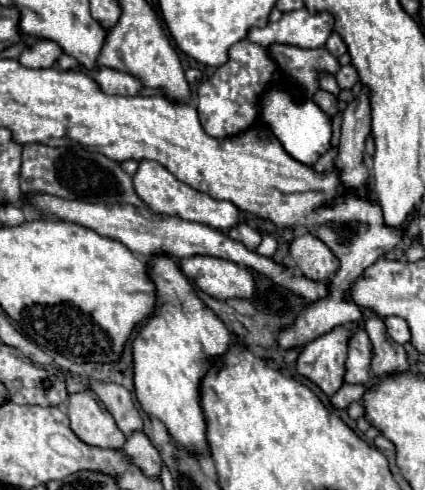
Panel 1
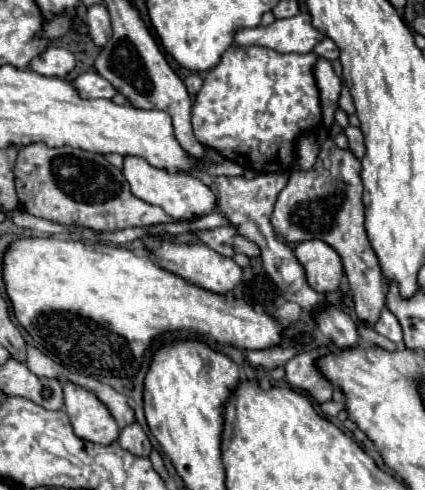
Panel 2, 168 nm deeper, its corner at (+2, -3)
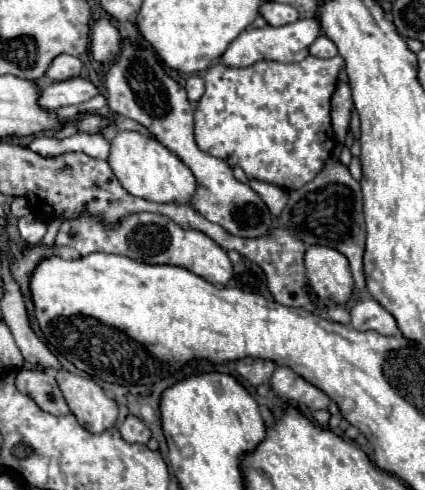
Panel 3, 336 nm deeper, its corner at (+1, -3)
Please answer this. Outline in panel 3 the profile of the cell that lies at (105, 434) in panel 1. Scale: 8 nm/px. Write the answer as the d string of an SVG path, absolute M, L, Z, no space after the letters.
M67 370L55 372L57 384L67 400L71 414L87 432L105 432L117 422L117 404L89 378L81 378Z

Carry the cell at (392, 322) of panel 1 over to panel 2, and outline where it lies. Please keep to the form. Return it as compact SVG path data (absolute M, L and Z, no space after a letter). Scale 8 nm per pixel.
M382 308L380 312L380 318L378 322L374 324L374 330L386 338L390 338L392 342L396 344L402 344L402 328L400 328L400 322L398 318L388 310L388 308Z

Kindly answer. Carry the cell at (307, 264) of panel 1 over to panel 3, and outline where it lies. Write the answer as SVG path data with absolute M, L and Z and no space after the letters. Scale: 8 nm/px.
M309 246L305 252L305 276L311 290L329 304L345 304L353 290L347 258L335 248Z

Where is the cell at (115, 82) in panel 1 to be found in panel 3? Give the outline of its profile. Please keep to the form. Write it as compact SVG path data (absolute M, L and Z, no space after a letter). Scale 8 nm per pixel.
M71 78L65 82L53 82L43 88L43 96L39 98L39 104L49 110L57 110L61 106L73 106L87 102L99 94L97 86L87 78Z

